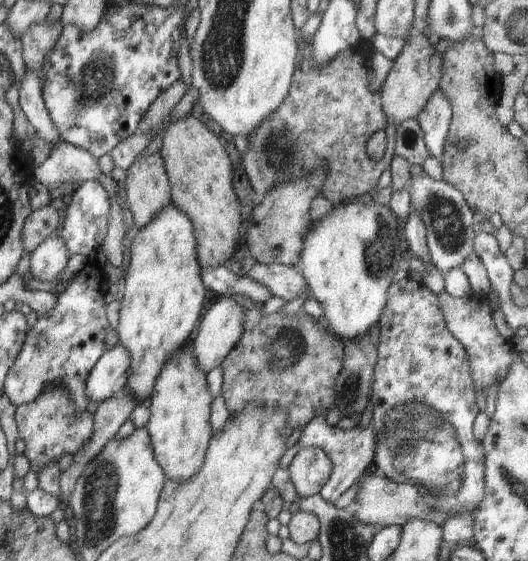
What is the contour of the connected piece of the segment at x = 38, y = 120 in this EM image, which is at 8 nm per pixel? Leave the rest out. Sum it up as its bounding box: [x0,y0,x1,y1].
[17,68,62,147]

